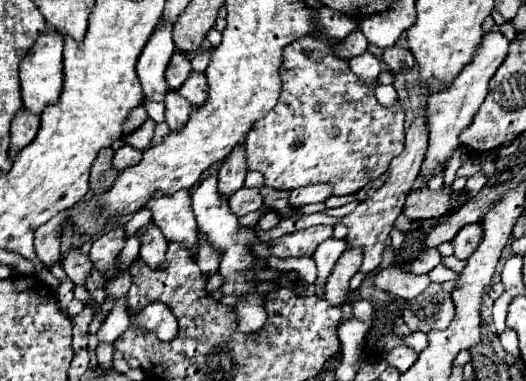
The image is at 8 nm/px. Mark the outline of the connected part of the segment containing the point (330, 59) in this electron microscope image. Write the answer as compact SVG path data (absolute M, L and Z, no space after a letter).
M308 35L308 37L302 37L302 39L294 41L294 43L290 43L284 49L284 63L282 63L282 71L280 71L280 75L282 75L282 93L280 93L280 99L278 99L276 107L266 117L262 117L260 121L256 121L252 125L252 129L250 129L250 133L246 135L248 169L250 171L260 171L264 175L266 187L272 187L272 189L278 189L278 191L292 191L292 189L298 189L298 187L304 187L304 185L312 185L312 183L330 183L334 187L334 195L352 195L352 193L360 191L366 183L374 181L382 173L386 173L390 161L394 157L398 157L398 153L402 153L402 149L404 149L404 109L402 109L400 101L396 105L392 105L392 107L380 105L376 101L376 97L374 97L374 87L370 83L360 81L350 71L350 65L348 65L346 59L334 57L332 47L334 47L334 43L330 39Z

